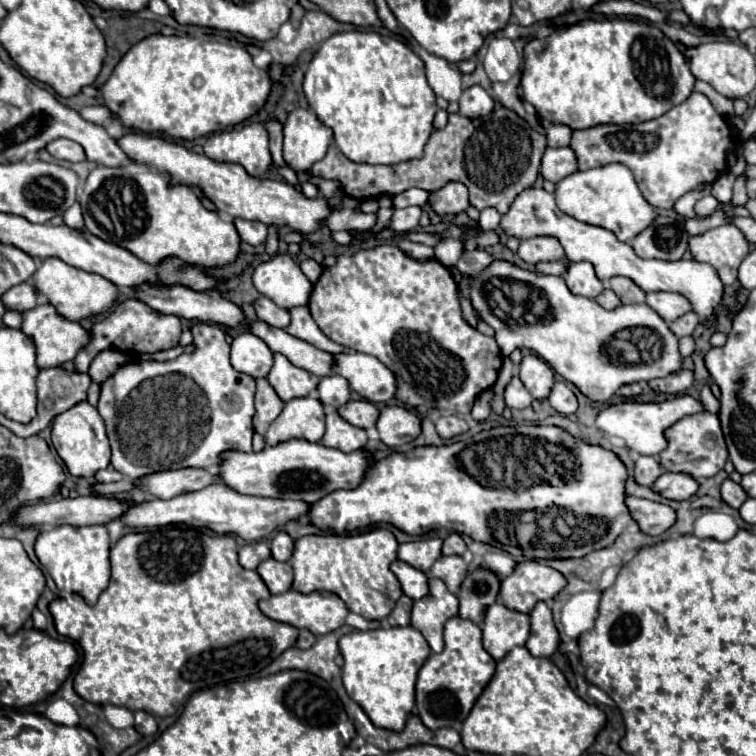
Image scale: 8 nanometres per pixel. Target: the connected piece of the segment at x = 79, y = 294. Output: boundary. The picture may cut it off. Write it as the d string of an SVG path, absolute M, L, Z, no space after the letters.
M49 257L39 265L39 269L33 273L33 287L39 295L47 297L47 301L57 309L57 315L69 321L81 321L85 317L103 313L117 299L117 287L111 281L107 281L101 275L71 267L57 257Z

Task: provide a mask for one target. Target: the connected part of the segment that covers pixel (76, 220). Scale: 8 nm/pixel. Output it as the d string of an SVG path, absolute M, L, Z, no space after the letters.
M75 201L67 211L65 211L65 223L69 227L75 227L75 229L83 229L85 223L83 223L83 213L81 213L81 205Z

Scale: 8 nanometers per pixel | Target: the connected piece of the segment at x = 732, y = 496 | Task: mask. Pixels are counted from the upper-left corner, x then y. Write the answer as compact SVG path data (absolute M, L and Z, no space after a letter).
M725 479L723 485L721 485L721 499L733 507L733 509L739 509L743 505L743 501L747 499L747 493L743 491L743 487L731 479Z

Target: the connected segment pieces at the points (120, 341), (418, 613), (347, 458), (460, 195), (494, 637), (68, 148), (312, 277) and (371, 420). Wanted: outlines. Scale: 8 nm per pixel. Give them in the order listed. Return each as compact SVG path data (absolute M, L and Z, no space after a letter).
M127 299L123 303L117 303L105 319L93 323L89 345L85 345L85 349L81 349L81 353L77 353L77 357L73 359L75 371L87 373L95 355L105 349L115 349L121 353L157 353L163 349L177 347L179 335L181 321L175 315L161 315L137 299Z
M429 579L429 595L425 595L423 599L415 601L413 603L413 617L411 617L411 625L423 633L423 637L427 639L429 647L435 651L435 653L441 653L443 649L443 625L447 619L455 617L457 611L459 611L459 601L453 593L447 591L445 583L441 579Z
M289 439L281 445L265 445L261 451L233 451L221 453L219 481L241 493L241 495L259 495L259 497L281 497L295 499L305 503L315 503L331 491L337 489L355 489L365 475L365 469L371 465L371 455L361 451L343 453L339 449L325 447L321 443Z
M449 181L449 185L443 185L441 189L429 195L429 203L439 215L441 213L457 215L469 207L469 193L463 183Z
M499 601L487 609L483 629L483 647L495 659L503 659L513 647L525 645L529 637L529 615L507 609Z
M55 139L47 145L47 151L61 161L71 161L71 163L85 161L85 151L71 139Z
M305 259L305 261L301 261L301 271L303 271L303 275L311 281L311 283L315 283L317 279L319 279L319 275L321 275L321 265L315 261L315 259Z
M359 399L359 401L349 401L349 403L345 403L343 407L339 407L339 415L341 415L345 421L349 421L351 425L355 425L355 427L371 429L371 427L375 427L375 423L377 423L379 409L377 409L377 405L373 405L371 401Z

